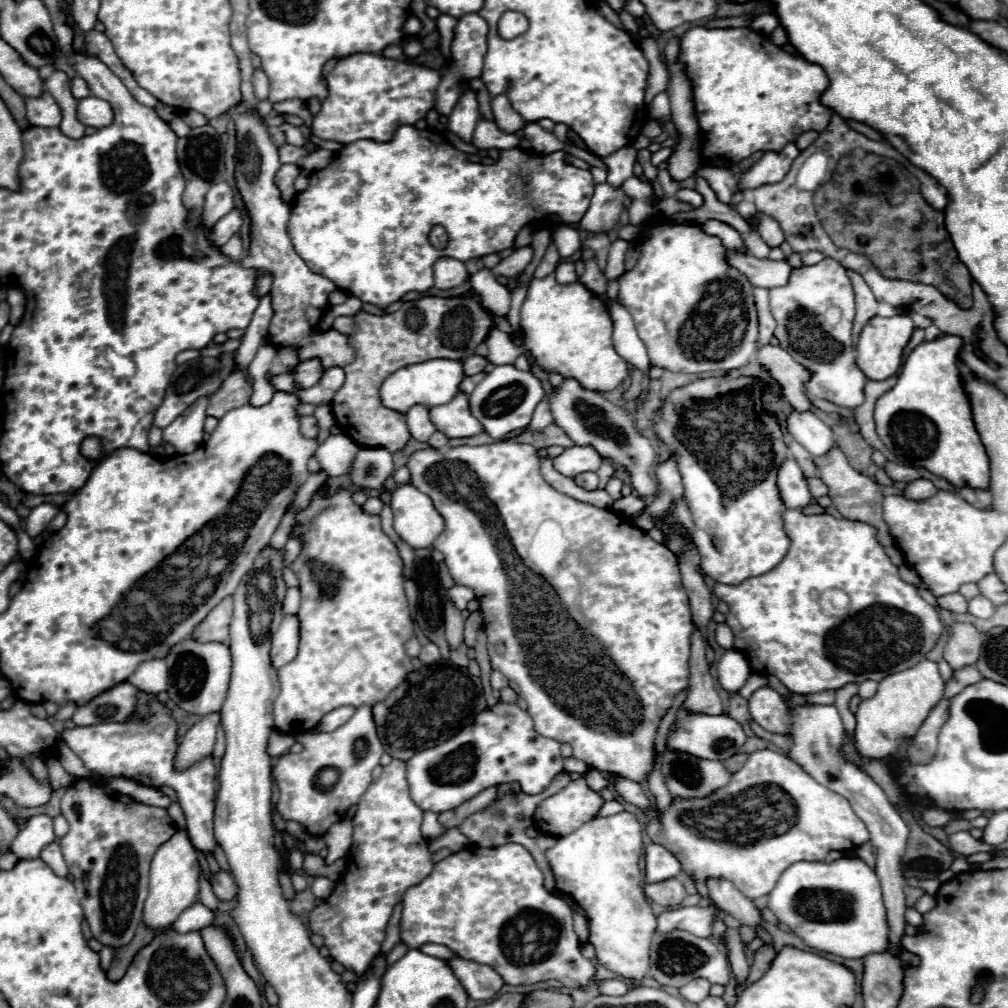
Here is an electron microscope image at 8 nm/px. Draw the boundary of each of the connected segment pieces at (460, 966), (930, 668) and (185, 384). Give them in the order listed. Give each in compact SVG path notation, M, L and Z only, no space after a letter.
M463 958L449 960L449 966L453 968L455 976L465 986L467 994L475 1000L489 1000L503 986L501 976L491 966L483 966L473 960L463 960Z
M927 658L917 662L913 668L907 668L905 672L895 672L893 676L885 676L885 680L879 682L877 694L873 698L863 700L859 704L857 714L855 714L857 716L857 730L855 730L855 748L857 748L857 752L863 758L875 758L875 760L881 760L889 754L895 754L903 740L915 736L915 732L925 722L931 708L943 698L943 692L945 692L945 682L943 682L943 678L937 670L937 662L927 660Z
M223 352L221 356L215 356L215 358L209 358L209 356L201 356L197 360L191 360L191 362L185 362L181 366L177 366L173 378L171 378L171 384L165 392L165 400L163 404L159 406L159 410L155 412L155 420L153 424L159 426L159 428L165 428L169 426L179 414L183 414L197 398L201 396L211 396L215 394L221 384L227 380L227 376L231 372L237 370L237 362L235 362L235 352Z

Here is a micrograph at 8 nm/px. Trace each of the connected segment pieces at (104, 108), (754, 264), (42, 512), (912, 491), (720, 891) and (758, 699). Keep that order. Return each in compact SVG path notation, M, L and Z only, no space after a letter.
M87 96L79 102L77 108L77 118L85 124L85 126L93 126L93 128L103 128L109 126L113 122L113 108L109 102L97 98L97 96Z
M731 252L729 264L735 266L737 270L741 270L751 280L753 286L761 286L767 290L785 286L789 282L789 274L793 270L787 260L781 260L781 262L759 260L751 254L741 254L741 252Z
M39 504L31 510L31 514L27 516L27 534L31 538L39 536L47 526L49 522L55 518L55 514L59 512L59 508L55 504Z
M919 478L919 480L913 480L911 484L907 484L905 488L905 496L911 498L911 500L927 500L931 496L937 494L937 488L933 486L931 480L925 480L925 478Z
M709 880L707 888L709 888L711 900L715 900L715 904L723 912L727 912L729 916L733 916L735 920L739 920L745 926L751 926L751 928L761 926L761 912L731 882L727 882L727 880Z
M771 686L757 688L751 694L749 714L759 726L763 726L769 732L779 732L779 734L789 732L791 720L789 720L789 714L787 714L787 702Z

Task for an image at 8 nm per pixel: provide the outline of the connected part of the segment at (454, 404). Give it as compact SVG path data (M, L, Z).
M459 392L449 404L429 408L431 422L449 438L465 438L479 434L481 422L469 412L469 396Z

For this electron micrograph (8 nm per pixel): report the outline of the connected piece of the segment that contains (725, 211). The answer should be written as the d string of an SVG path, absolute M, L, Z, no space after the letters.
M695 176L695 186L703 194L705 204L701 208L691 210L691 212L679 212L679 214L675 214L671 218L673 222L695 222L695 224L703 224L709 218L717 218L721 222L731 224L741 234L751 232L751 226L741 218L741 214L737 214L733 208L729 208L727 204L723 204L723 202L717 200L715 192L709 188L709 184L707 184L707 180L703 176Z

